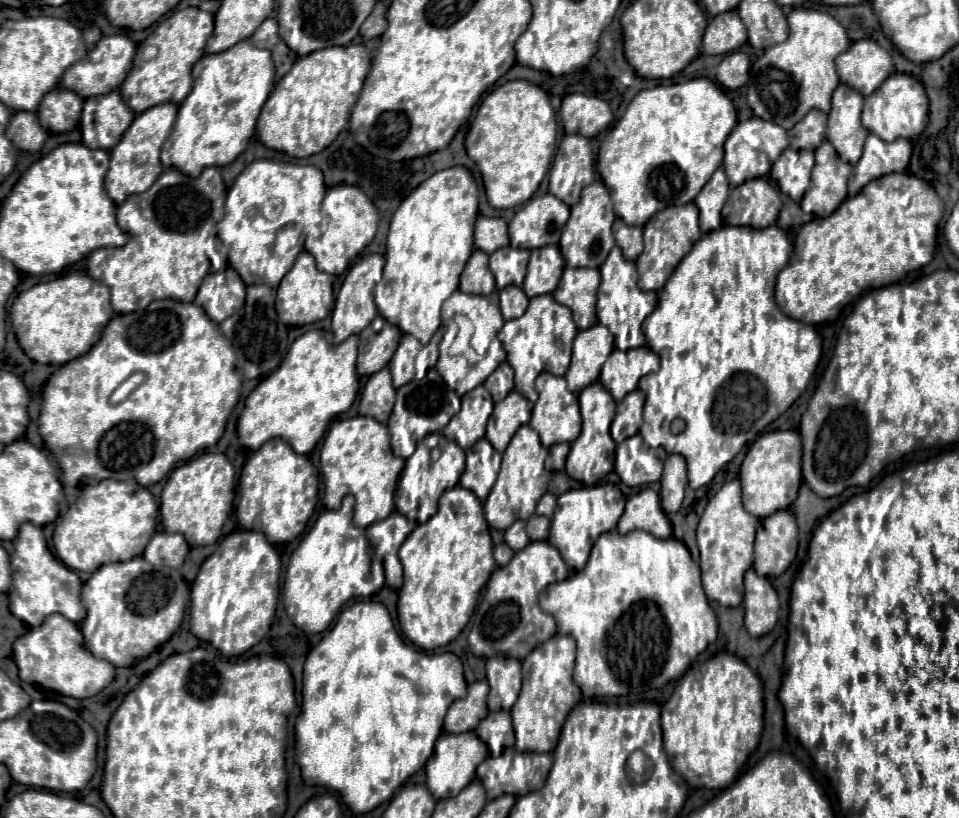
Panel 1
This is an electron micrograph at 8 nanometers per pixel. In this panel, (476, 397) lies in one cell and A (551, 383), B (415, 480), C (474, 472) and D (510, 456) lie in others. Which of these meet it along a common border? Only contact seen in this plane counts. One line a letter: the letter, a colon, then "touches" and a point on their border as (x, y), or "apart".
A: apart
B: touches (453, 441)
C: touches (475, 442)
D: apart

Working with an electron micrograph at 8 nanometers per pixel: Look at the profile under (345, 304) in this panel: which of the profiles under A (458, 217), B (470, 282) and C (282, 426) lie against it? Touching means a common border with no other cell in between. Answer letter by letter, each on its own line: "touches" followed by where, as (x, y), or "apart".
A: touches (376, 283)
B: apart
C: touches (342, 341)

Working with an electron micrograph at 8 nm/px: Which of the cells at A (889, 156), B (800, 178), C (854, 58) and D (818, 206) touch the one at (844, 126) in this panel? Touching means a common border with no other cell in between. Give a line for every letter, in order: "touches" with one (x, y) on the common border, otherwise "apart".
A: touches (862, 149)
B: apart
C: touches (853, 88)
D: touches (837, 154)

